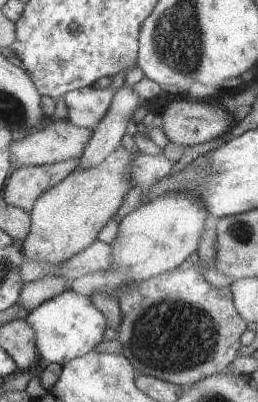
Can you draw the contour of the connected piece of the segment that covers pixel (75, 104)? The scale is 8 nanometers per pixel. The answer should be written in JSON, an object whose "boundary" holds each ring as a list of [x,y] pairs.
{"boundary":[[[124,70],[124,72],[113,76],[113,83],[109,88],[82,87],[63,95],[63,100],[69,111],[66,119],[76,126],[96,129],[110,110],[116,90],[120,86],[124,86],[126,72],[130,72],[130,70]]]}

